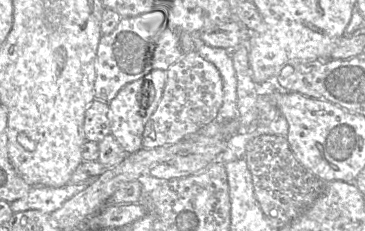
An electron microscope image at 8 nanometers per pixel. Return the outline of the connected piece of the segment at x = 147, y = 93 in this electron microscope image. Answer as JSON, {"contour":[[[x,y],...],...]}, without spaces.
{"contour":[[[154,69],[146,75],[126,84],[108,103],[110,134],[128,154],[140,150],[145,124],[156,110],[166,84],[166,71]]]}

